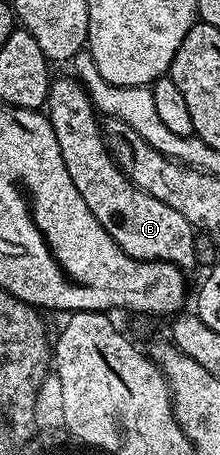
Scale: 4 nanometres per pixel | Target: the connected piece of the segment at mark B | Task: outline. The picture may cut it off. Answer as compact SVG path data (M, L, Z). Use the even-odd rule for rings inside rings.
M55 78L50 84L50 92L46 98L45 114L50 120L52 129L56 133L56 141L60 145L60 153L64 157L64 165L68 169L68 177L72 177L72 185L80 189L80 197L84 197L84 205L92 209L92 217L104 225L104 229L124 249L124 253L133 259L159 259L164 263L175 263L183 269L190 269L194 263L194 235L195 228L176 209L164 205L164 201L156 201L139 187L133 187L126 179L126 174L114 164L106 140L102 138L100 115L90 100L86 88L78 82L77 78Z

